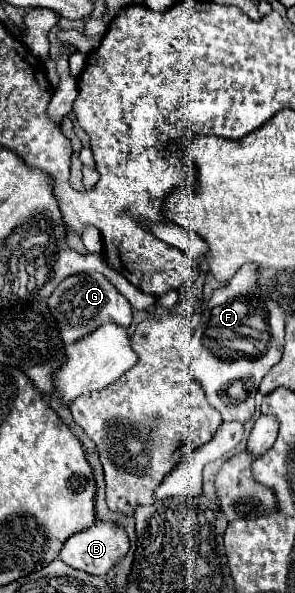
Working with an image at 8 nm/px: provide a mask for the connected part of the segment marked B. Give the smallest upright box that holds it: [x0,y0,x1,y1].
[59,519,129,575]

